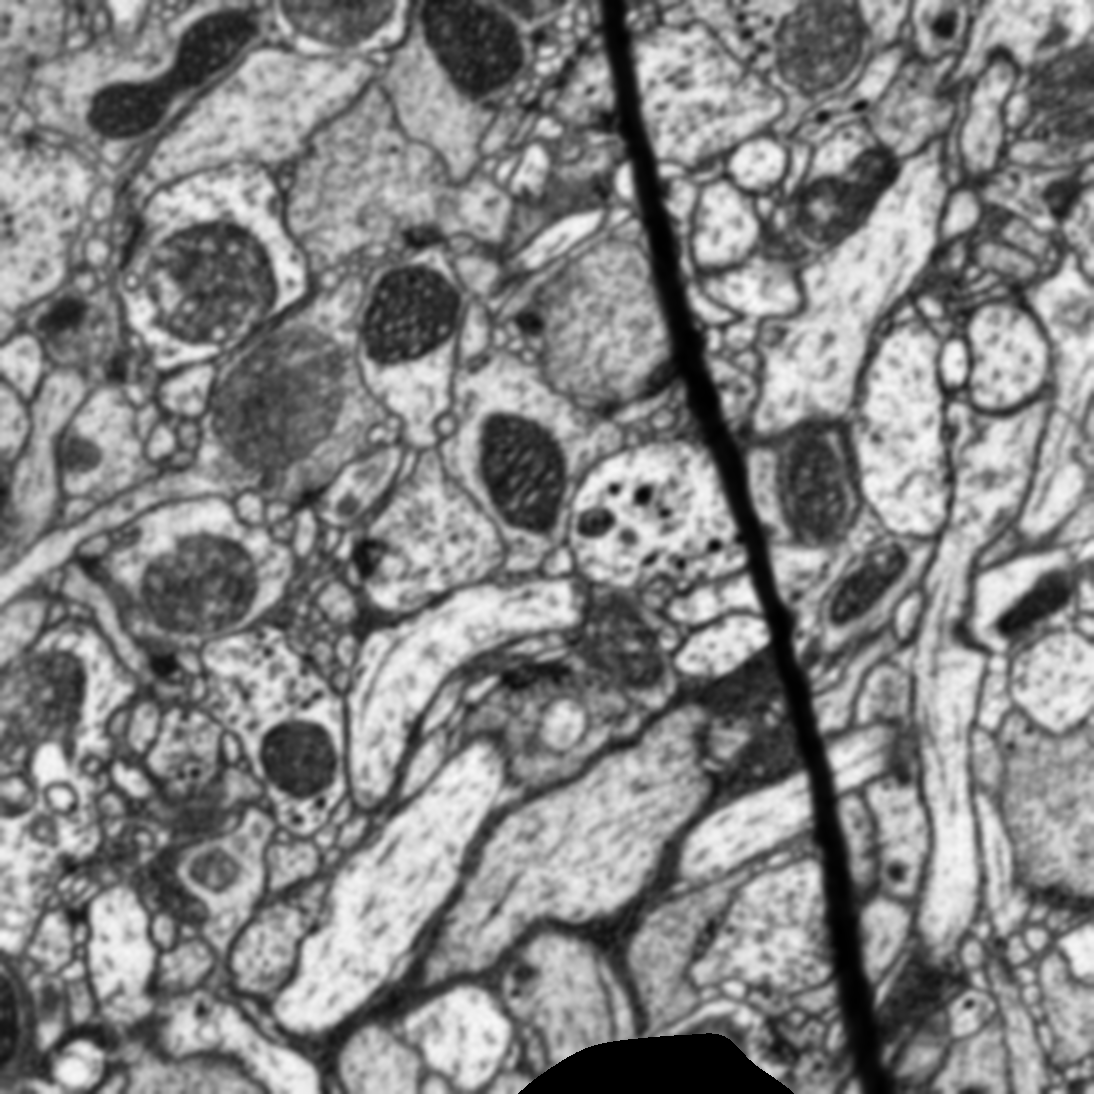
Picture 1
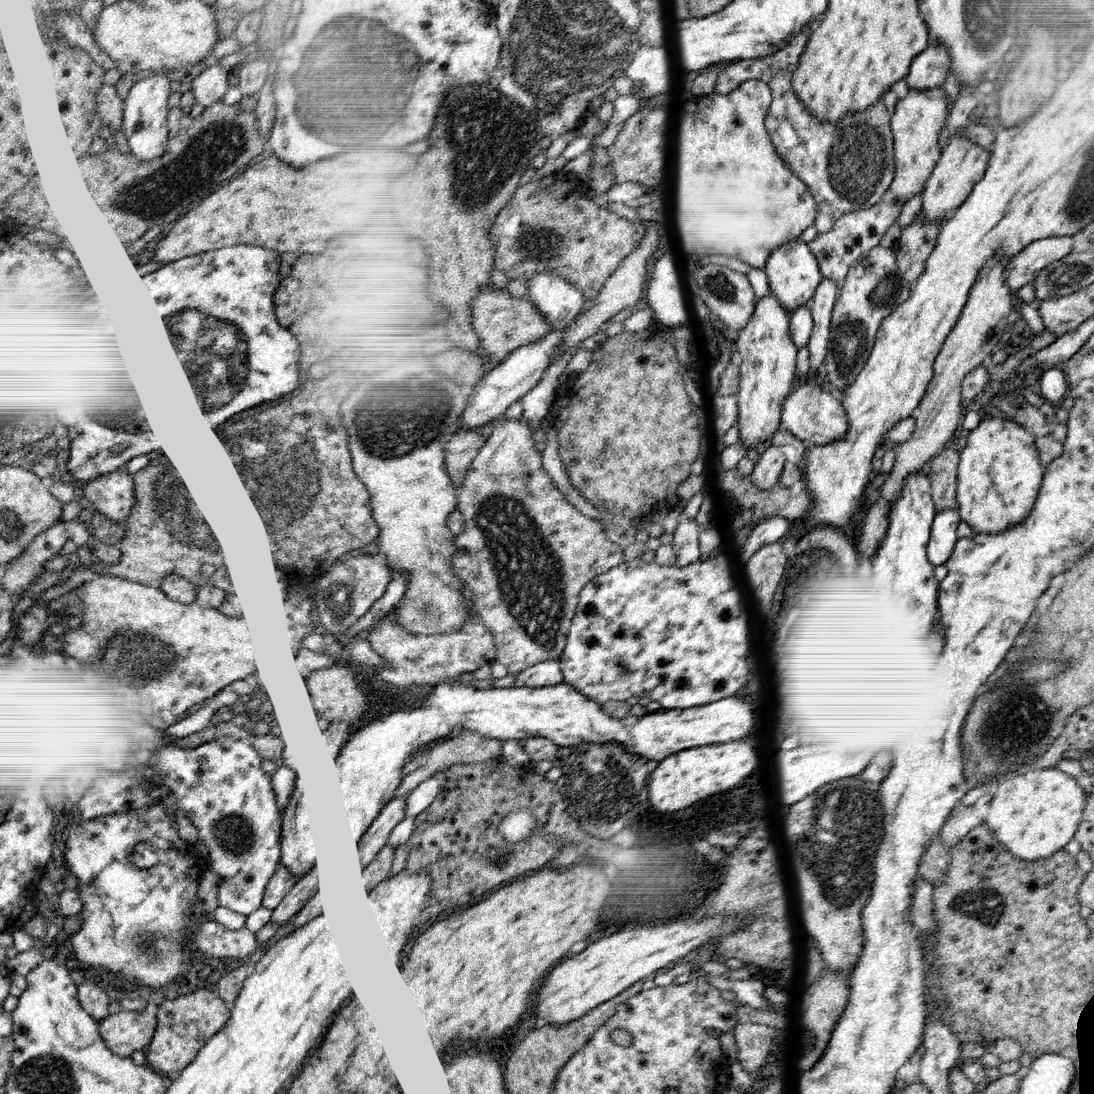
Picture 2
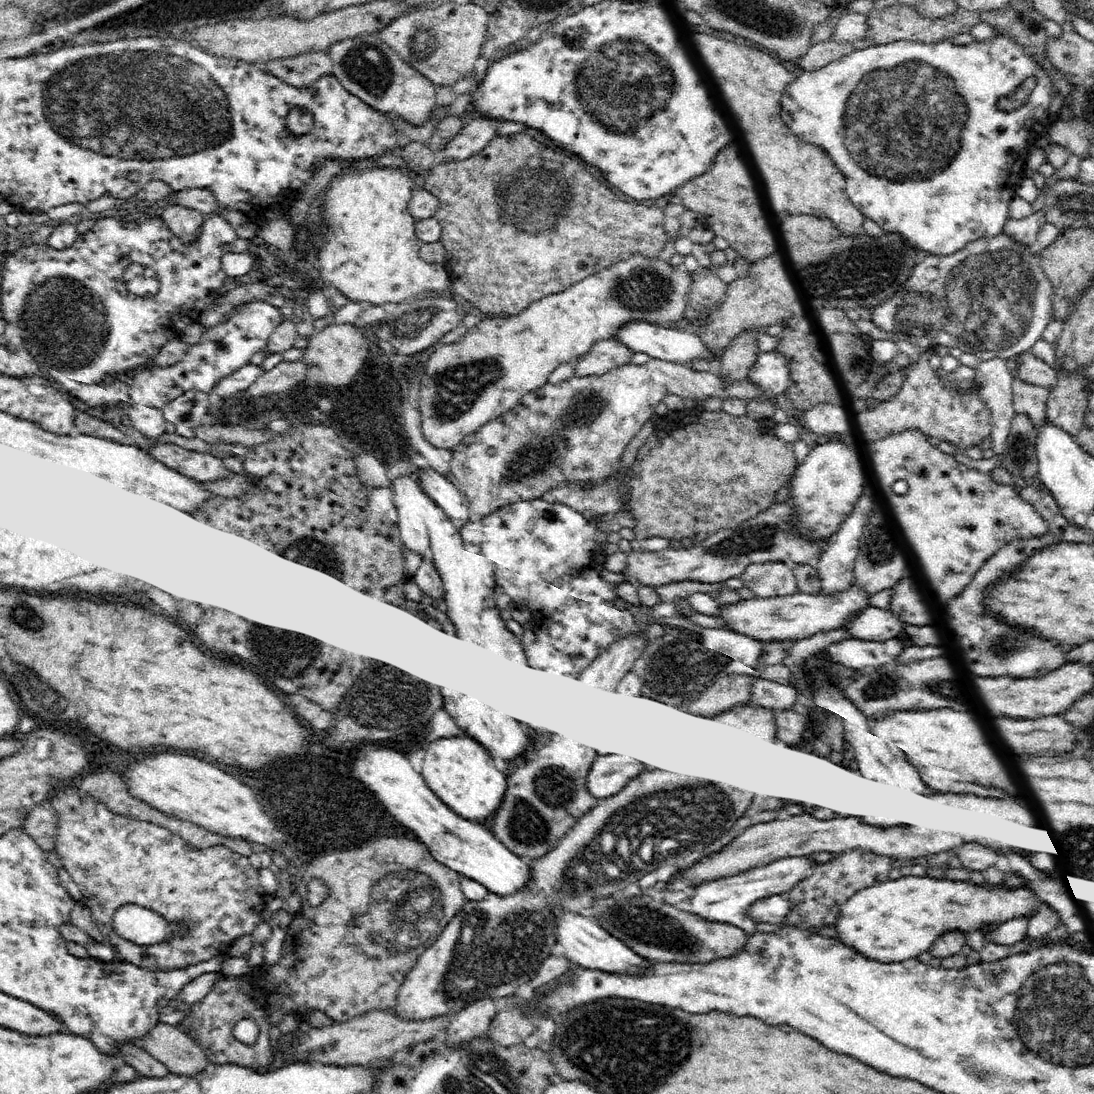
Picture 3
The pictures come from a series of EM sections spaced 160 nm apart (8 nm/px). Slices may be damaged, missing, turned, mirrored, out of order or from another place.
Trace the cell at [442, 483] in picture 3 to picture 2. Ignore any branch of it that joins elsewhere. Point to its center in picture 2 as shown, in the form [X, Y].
[547, 674]

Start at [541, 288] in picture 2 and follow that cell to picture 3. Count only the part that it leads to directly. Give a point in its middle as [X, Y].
[770, 374]

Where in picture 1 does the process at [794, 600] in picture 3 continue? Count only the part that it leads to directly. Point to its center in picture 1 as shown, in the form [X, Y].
[727, 233]

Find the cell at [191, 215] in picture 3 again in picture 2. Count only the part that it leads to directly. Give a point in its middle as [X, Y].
[115, 793]

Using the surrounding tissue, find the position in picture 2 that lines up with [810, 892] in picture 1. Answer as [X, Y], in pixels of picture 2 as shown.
[698, 1010]

